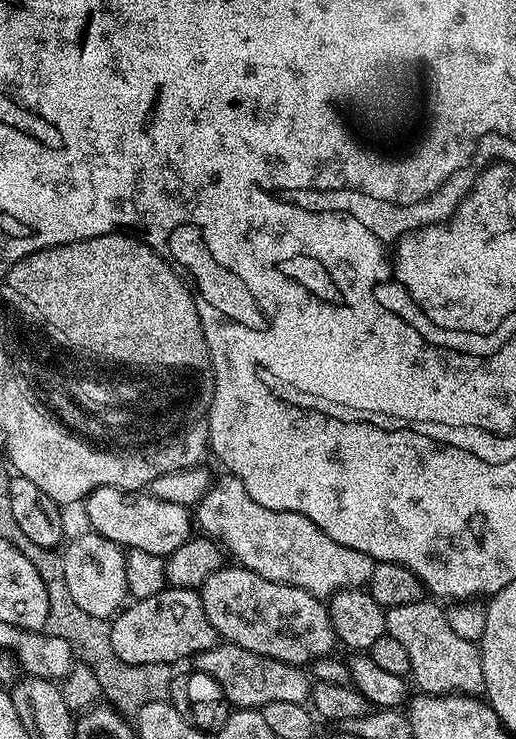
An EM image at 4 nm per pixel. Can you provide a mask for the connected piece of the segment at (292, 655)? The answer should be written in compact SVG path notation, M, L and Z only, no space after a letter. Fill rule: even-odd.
M230 564L212 574L201 585L200 593L216 632L252 653L306 666L331 655L338 644L329 605L305 588L274 582L249 568Z

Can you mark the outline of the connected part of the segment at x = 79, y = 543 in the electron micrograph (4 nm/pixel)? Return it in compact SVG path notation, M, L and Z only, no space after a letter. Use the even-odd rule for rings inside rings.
M85 530L77 540L71 540L67 541L63 549L64 556L62 555L66 584L70 588L71 595L78 602L78 606L86 610L86 614L94 614L103 620L115 617L130 596L128 557L125 549L110 538L91 530Z

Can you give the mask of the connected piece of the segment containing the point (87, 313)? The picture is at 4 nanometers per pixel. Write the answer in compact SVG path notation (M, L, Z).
M128 232L108 233L106 235L94 236L90 239L76 240L73 243L57 244L54 247L44 248L36 251L24 259L20 259L5 273L4 279L14 290L16 296L26 295L35 301L47 316L51 317L55 324L60 325L64 335L72 337L76 343L89 344L93 348L101 349L103 352L123 357L124 360L137 361L159 361L166 364L192 364L203 362L207 359L206 346L210 343L206 337L206 330L200 312L199 297L189 282L189 279L159 250L151 243L137 235Z

